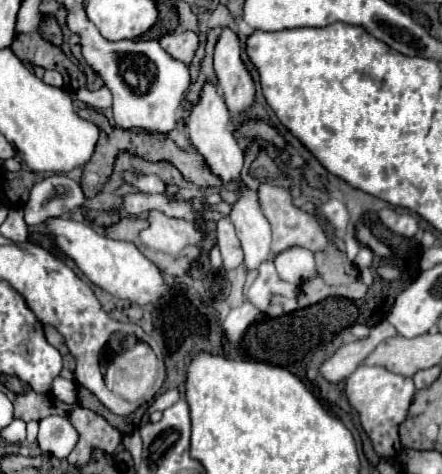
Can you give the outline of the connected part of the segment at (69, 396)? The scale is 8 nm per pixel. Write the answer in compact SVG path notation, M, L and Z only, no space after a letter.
M56 378L54 380L54 384L52 384L52 394L60 400L60 402L64 402L64 404L74 404L74 400L76 400L76 390L78 390L78 386L74 384L74 382L70 382L70 380L64 380L64 378Z

